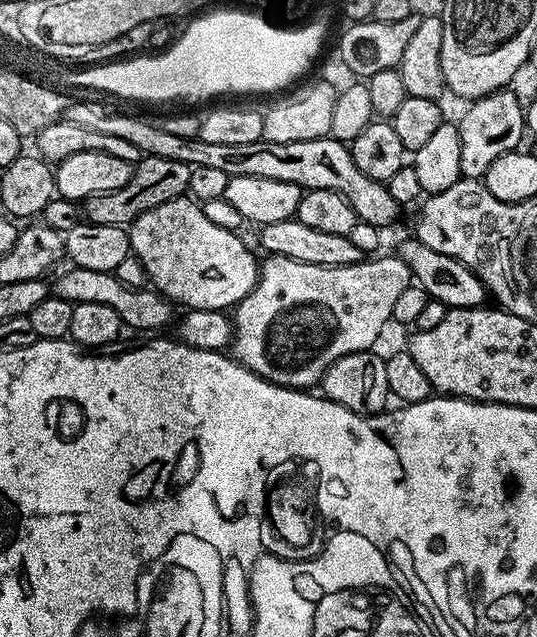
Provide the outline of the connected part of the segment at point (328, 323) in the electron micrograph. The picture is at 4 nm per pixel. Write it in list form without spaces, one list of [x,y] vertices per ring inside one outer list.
[[[266,256],[260,262],[257,283],[232,310],[233,344],[231,356],[255,375],[288,389],[312,390],[320,386],[321,376],[343,355],[364,353],[374,348],[385,324],[393,321],[393,308],[399,294],[407,291],[411,274],[400,256],[363,259],[347,267],[323,267],[299,263],[286,257]]]

